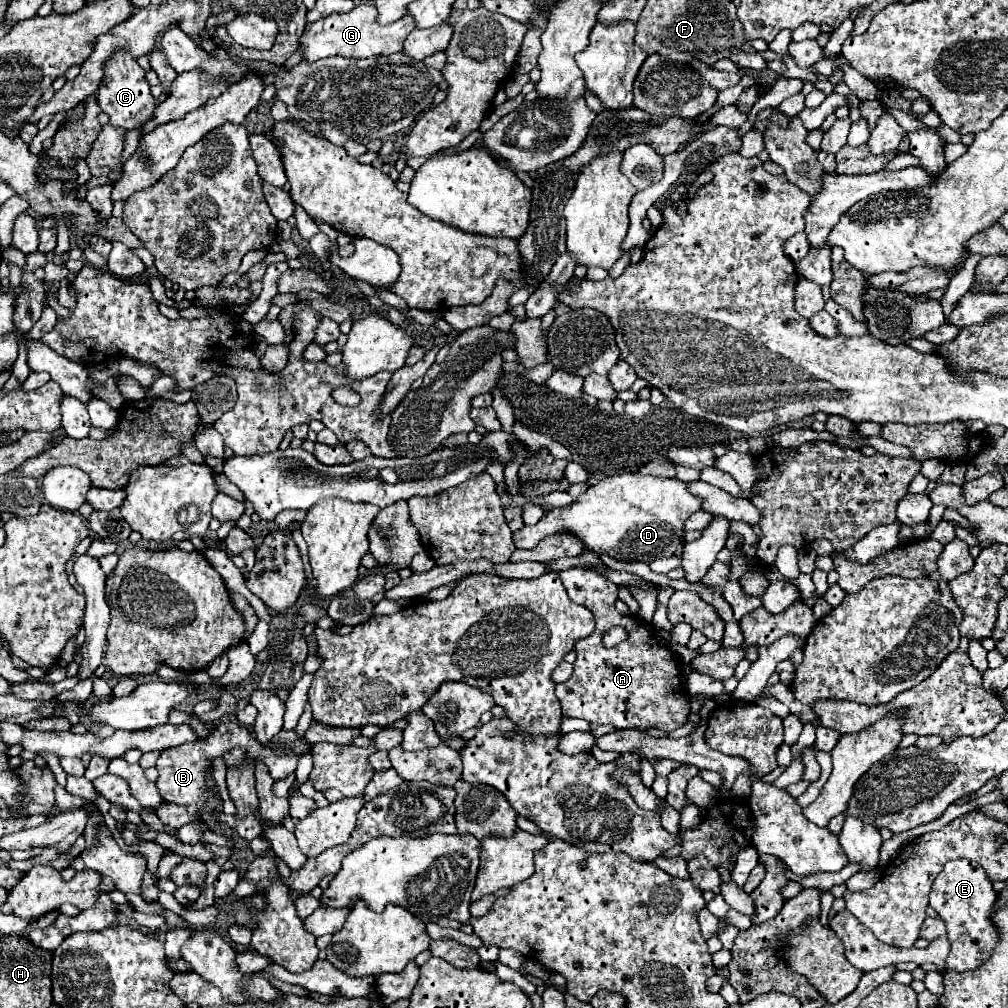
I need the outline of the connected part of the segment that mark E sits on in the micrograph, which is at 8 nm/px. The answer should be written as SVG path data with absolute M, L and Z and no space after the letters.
M955 859L945 863L945 869L937 875L931 887L931 907L947 925L947 939L951 943L951 951L945 959L947 971L973 971L989 959L999 943L999 931L991 919L995 901L997 893L981 865L969 859Z

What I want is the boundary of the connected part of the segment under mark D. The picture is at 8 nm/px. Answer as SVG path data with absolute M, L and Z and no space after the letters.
M621 473L605 477L577 497L575 503L545 511L537 525L525 525L513 535L515 547L533 549L543 537L557 531L571 531L585 549L609 555L625 563L647 563L649 559L671 557L683 543L683 521L701 509L701 499L691 495L683 481Z

